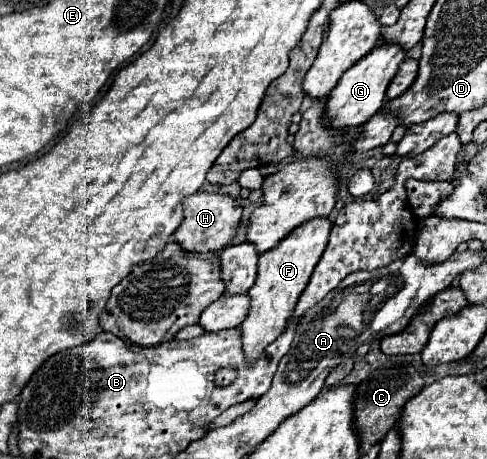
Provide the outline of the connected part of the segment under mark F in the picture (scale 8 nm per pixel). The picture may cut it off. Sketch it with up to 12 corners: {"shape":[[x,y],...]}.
{"shape":[[327,217],[261,253],[241,323],[249,361],[279,337],[327,247]]}

